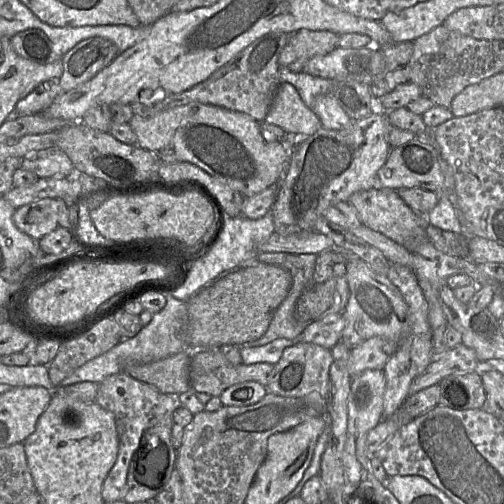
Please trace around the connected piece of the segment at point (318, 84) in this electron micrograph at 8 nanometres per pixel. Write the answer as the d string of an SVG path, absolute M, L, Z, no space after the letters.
M279 67L278 76L280 83L291 83L298 91L307 107L314 111L314 102L317 96L331 93L332 81L317 76L312 76L303 71L292 72Z

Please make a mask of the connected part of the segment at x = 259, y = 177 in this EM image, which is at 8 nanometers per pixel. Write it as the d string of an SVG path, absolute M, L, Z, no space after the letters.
M188 103L166 109L152 117L133 115L129 125L137 137L137 145L152 152L161 162L195 164L239 191L245 198L251 198L268 187L277 186L290 159L290 149L284 143L266 141L260 131L260 122L252 116L215 105Z

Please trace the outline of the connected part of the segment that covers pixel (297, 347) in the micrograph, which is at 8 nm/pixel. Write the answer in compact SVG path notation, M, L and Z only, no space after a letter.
M295 340L291 346L283 350L279 361L274 366L274 377L265 387L269 393L303 398L318 411L326 411L331 364L331 350L317 344Z

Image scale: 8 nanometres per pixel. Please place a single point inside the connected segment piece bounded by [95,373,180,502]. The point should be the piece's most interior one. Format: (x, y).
(136, 406)

